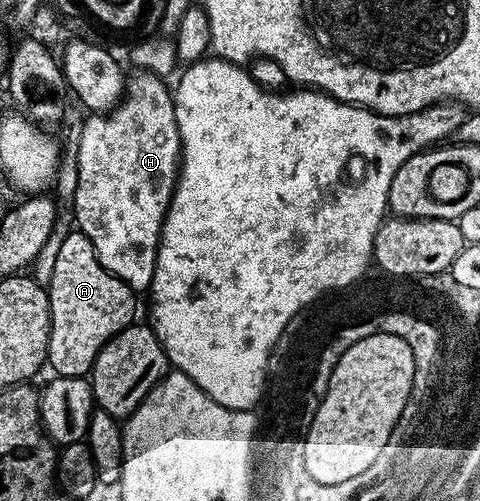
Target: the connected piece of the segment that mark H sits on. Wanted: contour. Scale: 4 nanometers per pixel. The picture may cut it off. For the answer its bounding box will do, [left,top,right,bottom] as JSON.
[73,71,181,294]

